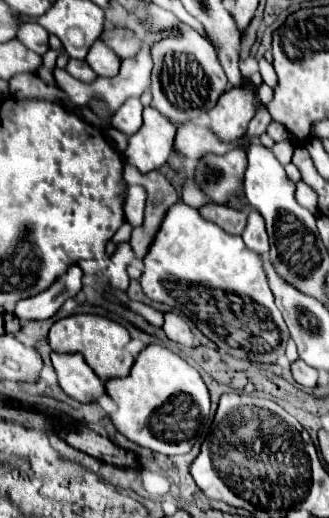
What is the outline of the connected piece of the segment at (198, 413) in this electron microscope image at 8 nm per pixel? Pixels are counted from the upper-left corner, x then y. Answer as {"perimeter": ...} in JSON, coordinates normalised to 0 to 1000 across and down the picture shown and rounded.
{"perimeter":[[[483,664],[422,680],[392,726],[337,730],[319,745],[356,780],[356,795],[337,799],[350,826],[392,849],[508,880],[568,876],[593,857],[605,822],[635,807],[635,753],[611,722]]]}

